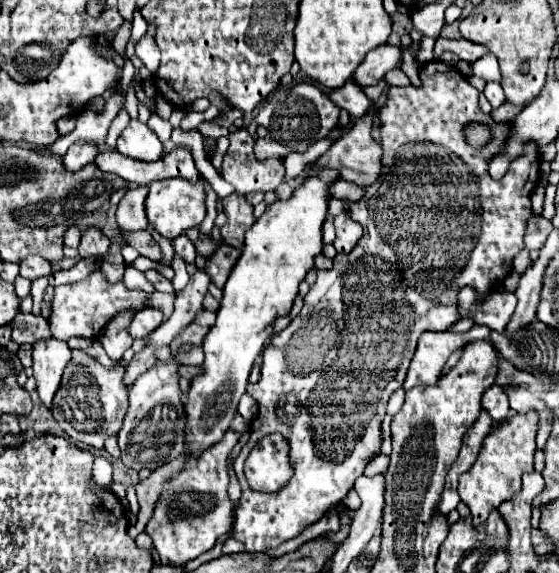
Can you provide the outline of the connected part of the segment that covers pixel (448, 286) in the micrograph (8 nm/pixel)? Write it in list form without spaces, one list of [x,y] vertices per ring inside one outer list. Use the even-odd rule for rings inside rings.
[[[430,61],[420,69],[420,79],[424,83],[422,89],[416,89],[412,85],[408,87],[392,87],[390,89],[390,99],[388,105],[380,111],[380,119],[382,119],[382,149],[384,149],[384,157],[382,157],[382,167],[384,167],[384,175],[370,187],[366,187],[366,199],[360,203],[348,203],[348,215],[358,221],[364,227],[364,235],[360,239],[360,243],[346,255],[338,255],[334,259],[334,269],[330,271],[318,271],[318,279],[316,283],[310,287],[306,299],[304,299],[304,307],[300,311],[300,315],[278,335],[272,335],[272,343],[270,347],[264,351],[264,365],[262,365],[262,377],[256,385],[248,385],[248,393],[256,399],[258,403],[258,415],[252,421],[252,437],[250,441],[244,445],[242,453],[238,455],[238,459],[234,461],[234,471],[236,477],[242,485],[242,497],[240,497],[240,505],[236,507],[236,521],[234,521],[234,533],[232,537],[236,541],[242,541],[246,551],[266,551],[268,547],[278,547],[280,543],[296,537],[298,533],[302,533],[308,525],[316,523],[334,503],[342,501],[346,497],[346,493],[354,487],[356,477],[360,477],[366,469],[366,465],[370,463],[372,457],[380,455],[380,445],[382,445],[382,419],[386,415],[386,403],[388,397],[402,387],[408,365],[414,357],[416,351],[416,341],[418,337],[426,331],[426,329],[450,329],[454,323],[460,321],[460,313],[458,313],[458,291],[464,287],[472,287],[480,299],[484,299],[488,293],[492,293],[498,285],[504,283],[506,275],[512,271],[512,261],[514,257],[524,249],[524,233],[526,233],[526,219],[530,217],[530,195],[536,189],[538,181],[540,181],[540,157],[538,157],[538,145],[536,143],[526,143],[526,151],[524,155],[520,155],[518,159],[514,159],[514,163],[510,163],[508,173],[500,179],[494,181],[490,177],[490,173],[486,171],[486,163],[490,161],[490,155],[498,155],[498,151],[502,151],[502,139],[506,139],[506,135],[510,135],[510,123],[496,123],[492,119],[492,115],[484,115],[480,111],[478,105],[478,89],[452,65],[440,63],[440,61]],[[468,121],[482,121],[492,129],[494,139],[488,145],[488,151],[474,151],[472,147],[466,145],[466,141],[462,139],[462,129]],[[408,281],[420,281],[422,283],[422,291],[418,293],[416,289],[412,289],[408,285]],[[268,433],[282,433],[290,439],[290,459],[294,463],[294,477],[290,479],[290,483],[286,487],[282,487],[280,493],[268,495],[268,493],[260,493],[248,487],[246,477],[244,477],[244,461],[248,457],[248,453],[254,447],[254,441],[262,439]]]

